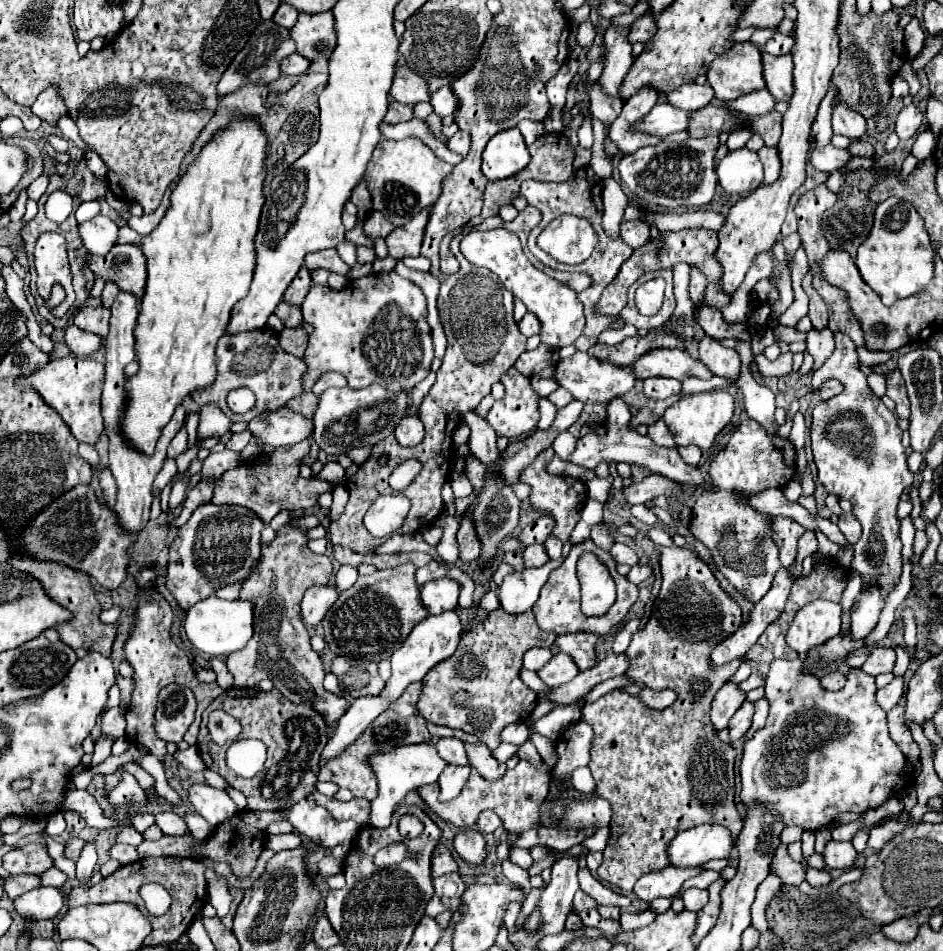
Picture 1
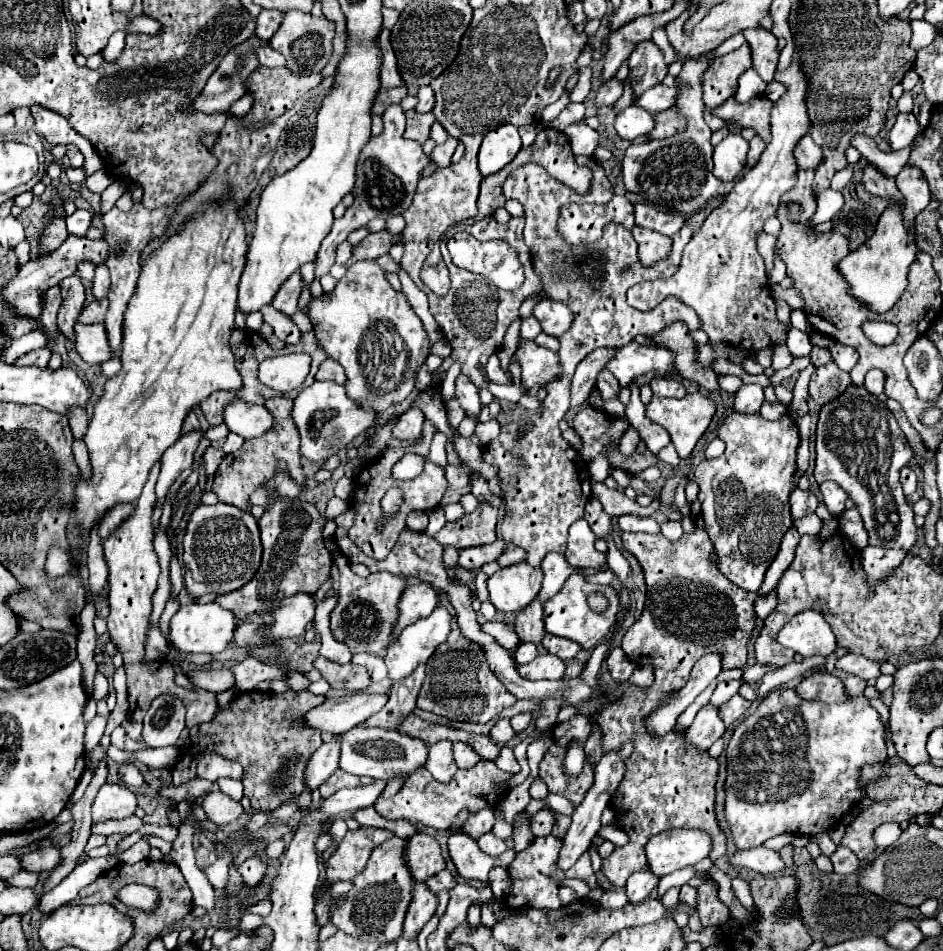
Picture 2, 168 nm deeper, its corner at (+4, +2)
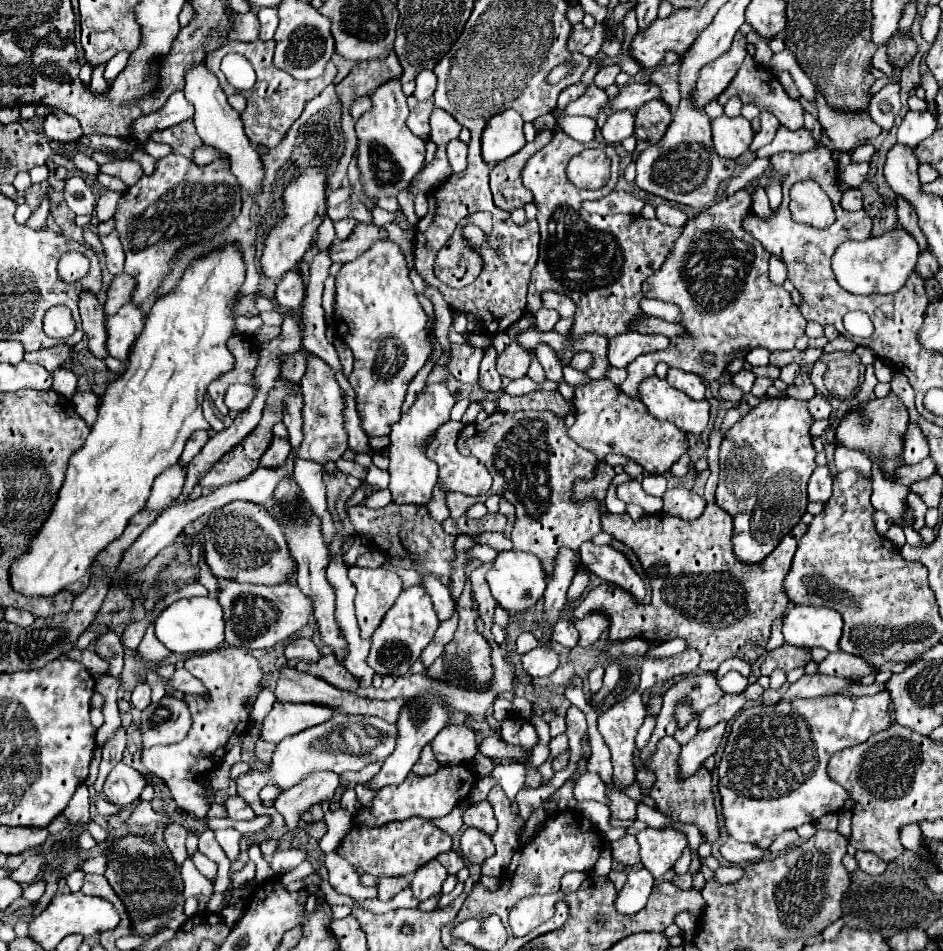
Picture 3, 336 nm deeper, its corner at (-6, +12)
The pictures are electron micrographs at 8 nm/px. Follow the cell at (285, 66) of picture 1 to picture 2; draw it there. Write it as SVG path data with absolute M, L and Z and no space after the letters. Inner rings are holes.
M270 46L258 50L258 60L260 60L260 64L266 66L266 68L280 68L280 66L286 66L284 56L282 56L280 52L272 50Z

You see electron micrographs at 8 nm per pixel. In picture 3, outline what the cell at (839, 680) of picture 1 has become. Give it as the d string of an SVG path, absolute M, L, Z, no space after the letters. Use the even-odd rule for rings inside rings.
M810 674L802 676L798 682L790 684L782 700L790 702L794 698L818 698L818 696L828 696L836 694L840 688L848 686L844 678L834 678L834 676L824 676L824 674Z

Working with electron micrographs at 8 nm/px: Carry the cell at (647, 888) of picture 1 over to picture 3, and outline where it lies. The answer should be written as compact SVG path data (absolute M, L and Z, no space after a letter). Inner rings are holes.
M646 868L628 872L626 888L622 888L616 894L616 902L614 902L616 910L620 914L636 914L636 912L640 912L648 902L652 886L654 886L654 876L650 872L646 872Z

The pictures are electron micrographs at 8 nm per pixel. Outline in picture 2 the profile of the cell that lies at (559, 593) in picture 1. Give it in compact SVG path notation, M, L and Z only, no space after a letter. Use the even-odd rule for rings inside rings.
M576 572L572 574L572 578L568 578L568 582L564 582L562 590L548 598L548 602L544 602L544 624L546 624L546 632L554 634L554 636L564 636L564 638L570 638L570 640L576 640L584 650L588 648L594 648L600 644L600 640L608 634L608 630L614 626L616 622L616 614L620 612L620 596L618 596L618 590L614 590L612 586L602 586L602 584L590 584L586 582L586 574L582 572ZM590 592L602 592L606 594L610 606L606 612L602 614L594 614L590 608L588 608L588 594Z

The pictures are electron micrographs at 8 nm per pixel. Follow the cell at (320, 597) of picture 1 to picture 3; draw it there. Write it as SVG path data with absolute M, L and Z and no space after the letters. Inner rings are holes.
M226 580L224 586L216 592L216 600L220 600L226 620L224 642L236 648L262 650L278 642L284 642L290 638L290 634L298 632L312 614L310 598L300 592L296 582L288 582L280 586L254 586L236 580Z

